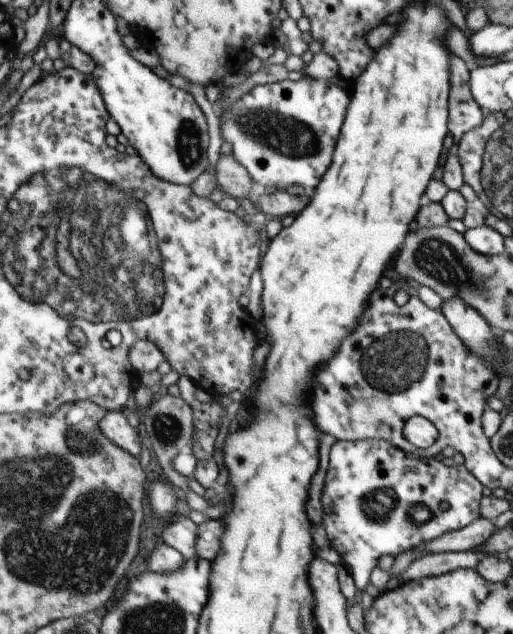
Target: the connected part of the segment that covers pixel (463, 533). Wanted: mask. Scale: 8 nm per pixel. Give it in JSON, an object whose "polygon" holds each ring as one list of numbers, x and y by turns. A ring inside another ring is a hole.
{"polygon":[[479,517,461,530,446,532,435,538,433,542,427,542,425,546,414,548,415,552,441,553,447,551,467,551,479,548,483,542,487,542,495,531,495,521]]}

